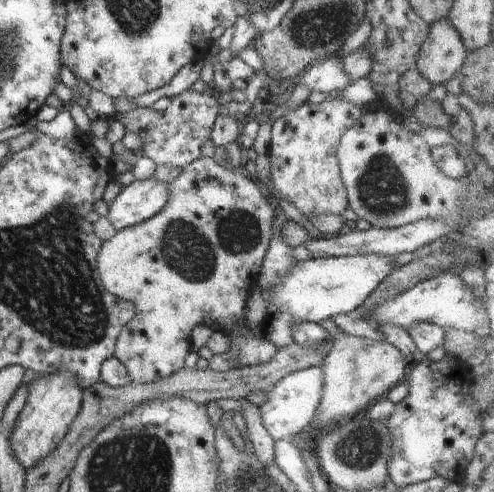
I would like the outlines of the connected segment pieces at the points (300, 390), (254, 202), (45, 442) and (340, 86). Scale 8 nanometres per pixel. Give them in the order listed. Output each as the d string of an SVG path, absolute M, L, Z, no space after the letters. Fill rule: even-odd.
M309 367L284 376L266 394L266 402L258 406L264 428L274 441L290 441L294 436L306 432L315 416L323 388L320 367Z
M201 157L182 170L180 176L169 184L169 194L166 205L153 218L147 219L145 222L139 223L137 226L130 226L122 231L118 231L116 236L110 238L107 242L101 244L97 257L97 272L105 287L113 296L131 301L135 305L137 314L135 318L122 328L119 333L114 357L122 362L127 369L130 379L134 383L152 383L159 379L170 377L172 374L178 373L184 367L186 355L192 351L191 332L200 324L210 325L213 328L221 329L229 338L229 348L226 352L230 357L237 361L236 369L244 369L245 367L258 367L267 364L274 359L279 352L270 342L264 339L256 339L252 334L242 336L237 334L240 322L245 320L245 302L247 300L248 291L256 284L257 276L261 265L263 264L265 255L271 244L271 230L273 228L273 219L276 216L276 206L271 198L262 190L261 185L255 184L250 176L234 172L233 169L225 168L217 164L213 158Z
M63 369L57 373L46 373L42 378L27 384L26 405L20 412L11 435L13 452L15 457L17 454L17 460L24 469L35 466L57 448L79 414L83 395L83 389L74 374Z
M341 56L316 62L304 71L299 82L300 86L306 86L311 92L322 92L329 96L342 92L349 84Z

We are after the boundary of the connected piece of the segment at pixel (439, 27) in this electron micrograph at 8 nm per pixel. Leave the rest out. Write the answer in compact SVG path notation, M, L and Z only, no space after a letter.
M446 18L429 26L428 37L422 42L415 67L430 85L445 85L448 80L459 76L467 54L459 33Z

